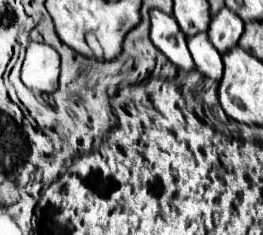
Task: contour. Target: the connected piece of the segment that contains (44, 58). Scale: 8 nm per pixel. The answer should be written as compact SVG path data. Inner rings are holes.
M30 42L22 64L22 82L40 94L52 94L58 88L60 56L58 52L40 42Z

